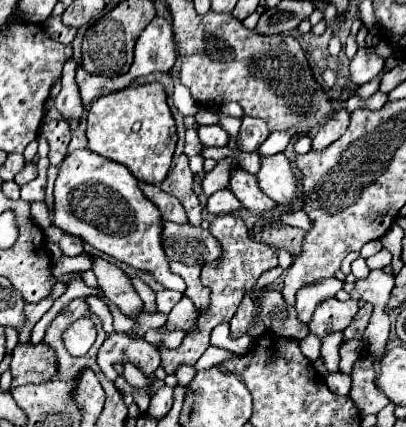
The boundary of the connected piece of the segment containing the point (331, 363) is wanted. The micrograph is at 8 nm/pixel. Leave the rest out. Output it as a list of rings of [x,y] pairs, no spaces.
[[[335,333],[335,335],[325,337],[321,341],[321,357],[325,359],[325,367],[331,373],[333,371],[339,371],[341,341],[343,341],[343,335],[341,333]]]

